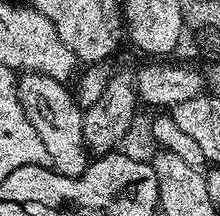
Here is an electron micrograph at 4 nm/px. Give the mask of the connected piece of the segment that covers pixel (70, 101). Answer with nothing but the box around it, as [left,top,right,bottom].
[18,72,89,176]

